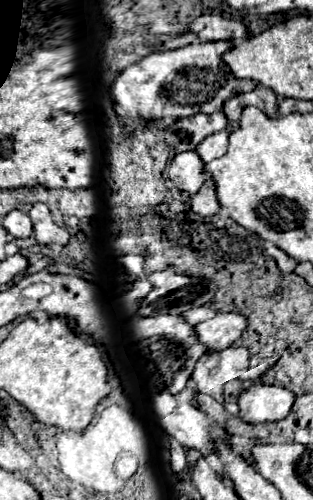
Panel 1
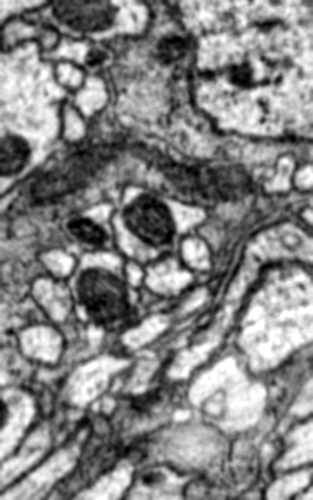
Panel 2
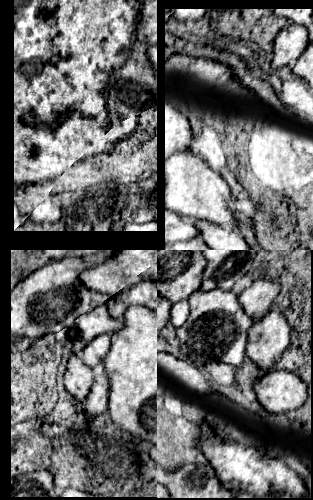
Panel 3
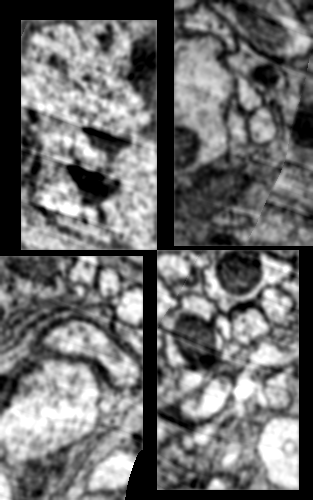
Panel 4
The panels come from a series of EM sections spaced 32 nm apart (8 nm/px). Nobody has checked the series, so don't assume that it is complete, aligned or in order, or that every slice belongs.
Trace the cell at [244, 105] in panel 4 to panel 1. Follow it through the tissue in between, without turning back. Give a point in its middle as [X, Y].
[215, 147]

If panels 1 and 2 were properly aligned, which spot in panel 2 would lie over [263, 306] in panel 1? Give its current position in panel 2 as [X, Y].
[24, 243]

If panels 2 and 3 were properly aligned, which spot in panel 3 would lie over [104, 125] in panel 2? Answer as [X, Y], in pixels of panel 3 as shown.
[67, 408]

